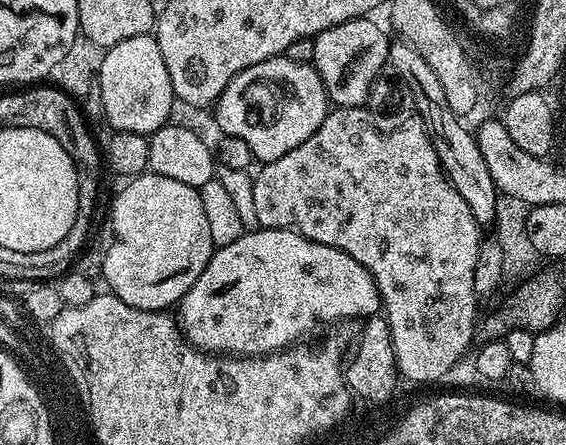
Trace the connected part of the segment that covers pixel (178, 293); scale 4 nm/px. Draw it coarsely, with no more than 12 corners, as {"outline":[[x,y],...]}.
{"outline":[[153,172],[110,206],[100,274],[124,304],[181,303],[216,249],[202,196]]}

